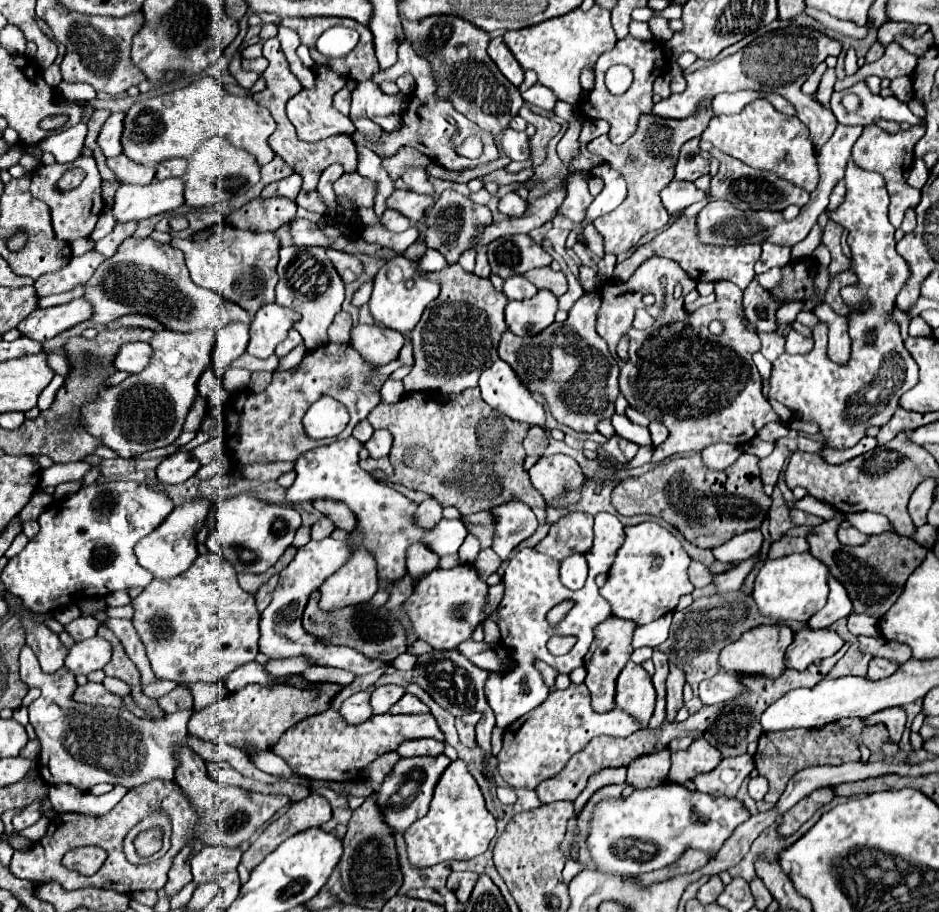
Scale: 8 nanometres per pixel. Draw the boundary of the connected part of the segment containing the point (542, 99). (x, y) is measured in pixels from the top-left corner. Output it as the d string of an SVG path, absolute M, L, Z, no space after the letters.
M533 84L529 90L525 90L523 92L523 100L525 102L529 102L529 104L535 104L535 106L539 106L539 108L543 108L543 110L553 110L553 106L555 106L555 102L557 102L557 98L555 98L555 94L549 90L549 88L545 88L543 84Z

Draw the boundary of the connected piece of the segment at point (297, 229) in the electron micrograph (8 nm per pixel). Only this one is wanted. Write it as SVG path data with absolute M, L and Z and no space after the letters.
M295 218L295 222L289 224L293 244L297 246L325 246L329 248L331 242L325 238L325 234L317 228L317 224L309 222L307 218Z

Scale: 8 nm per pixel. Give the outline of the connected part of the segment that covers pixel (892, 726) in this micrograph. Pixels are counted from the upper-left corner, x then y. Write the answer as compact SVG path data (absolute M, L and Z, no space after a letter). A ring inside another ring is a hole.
M889 708L889 710L881 710L873 716L867 718L869 724L875 724L875 722L883 722L889 730L889 738L893 742L899 742L901 740L901 734L905 730L905 712L901 708Z

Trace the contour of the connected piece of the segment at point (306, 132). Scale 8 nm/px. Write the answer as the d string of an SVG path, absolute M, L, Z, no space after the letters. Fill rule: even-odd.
M315 64L313 72L315 72L315 80L317 80L315 88L301 90L297 96L293 96L287 102L287 116L293 122L293 126L297 128L297 136L305 142L319 142L319 140L335 136L335 134L353 134L355 132L353 122L347 116L343 116L339 110L335 110L331 104L333 94L345 86L345 78L335 74L331 68L319 66L319 64Z

